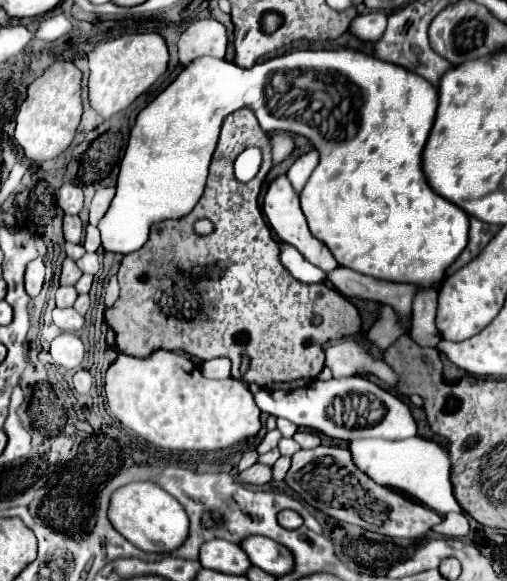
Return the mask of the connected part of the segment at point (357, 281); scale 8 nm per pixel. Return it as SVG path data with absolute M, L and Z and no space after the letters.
M338 266L328 274L328 280L334 288L338 288L348 298L360 298L360 300L376 300L382 304L390 304L398 310L402 318L408 316L414 296L418 294L418 286L414 284L398 284L388 280L376 280L364 274L358 274L350 268Z

